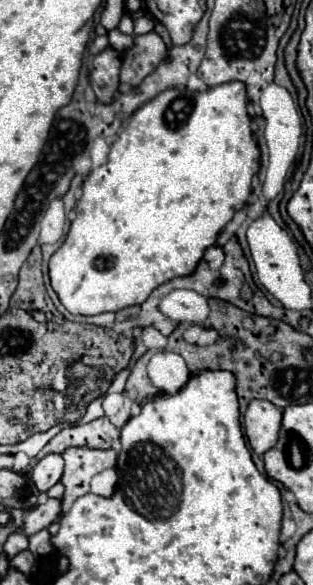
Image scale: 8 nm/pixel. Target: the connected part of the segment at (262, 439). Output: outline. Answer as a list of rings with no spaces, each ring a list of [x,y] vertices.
[[[251,400],[245,412],[245,434],[255,454],[263,456],[277,442],[281,428],[281,410],[269,400]]]

